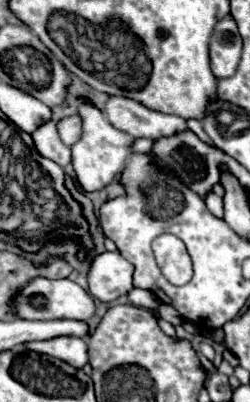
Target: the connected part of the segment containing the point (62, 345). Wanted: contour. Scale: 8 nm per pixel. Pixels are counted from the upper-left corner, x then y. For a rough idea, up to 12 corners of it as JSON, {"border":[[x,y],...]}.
{"border":[[84,338],[28,342],[38,354],[82,368],[88,362]]}

